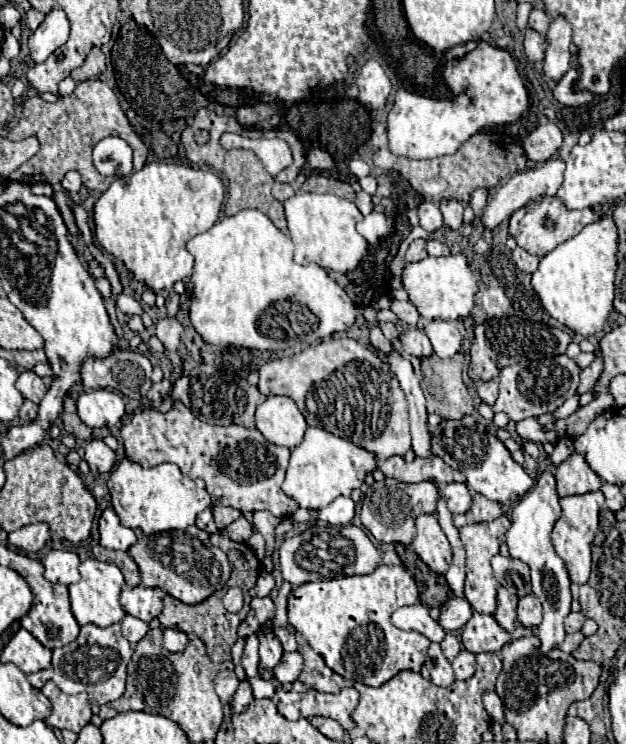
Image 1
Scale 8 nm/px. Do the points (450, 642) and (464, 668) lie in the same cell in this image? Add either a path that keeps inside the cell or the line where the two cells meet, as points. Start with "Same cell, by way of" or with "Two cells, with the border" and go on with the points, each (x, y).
Two cells, with the border (452, 663), (463, 648)

